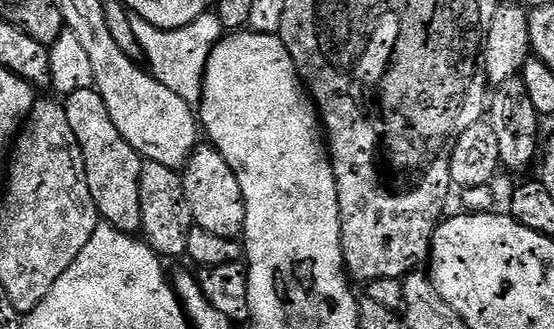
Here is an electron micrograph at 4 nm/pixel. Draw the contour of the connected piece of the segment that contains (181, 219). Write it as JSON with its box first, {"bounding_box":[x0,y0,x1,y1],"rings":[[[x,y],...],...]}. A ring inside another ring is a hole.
{"bounding_box":[138,160,194,258],"rings":[[[144,160],[140,165],[138,198],[142,202],[140,232],[144,243],[161,258],[183,257],[186,253],[186,242],[190,239],[190,230],[194,226],[190,202],[186,202],[183,175],[175,168],[162,166],[162,162]]]}

